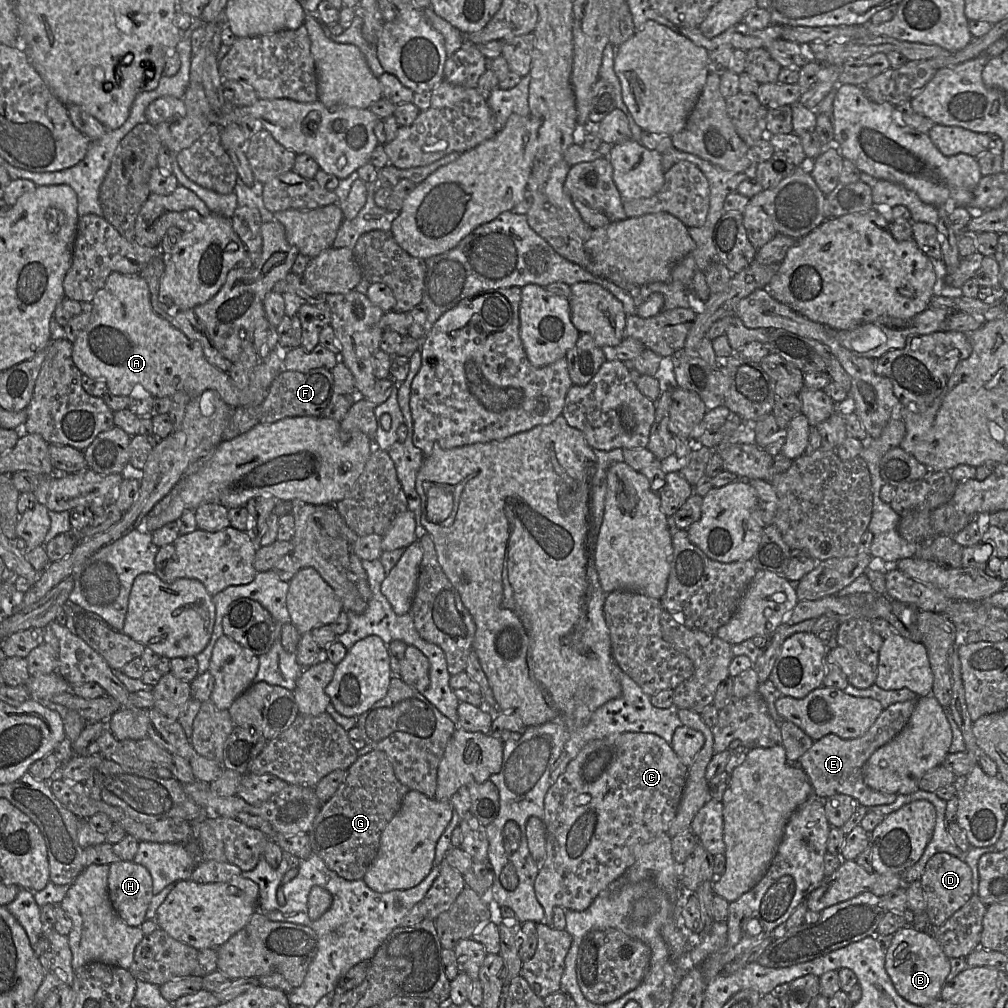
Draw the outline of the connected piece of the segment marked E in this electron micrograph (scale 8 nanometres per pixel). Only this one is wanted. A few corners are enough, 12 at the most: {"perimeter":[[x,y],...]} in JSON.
{"perimeter":[[919,697],[883,709],[854,739],[828,734],[799,758],[813,794],[893,803],[863,778],[870,756],[907,724]]}

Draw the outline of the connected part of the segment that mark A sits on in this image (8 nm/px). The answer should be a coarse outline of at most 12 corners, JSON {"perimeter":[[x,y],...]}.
{"perimeter":[[112,272],[72,343],[115,396],[258,406],[287,349],[248,387],[154,312],[138,274]]}

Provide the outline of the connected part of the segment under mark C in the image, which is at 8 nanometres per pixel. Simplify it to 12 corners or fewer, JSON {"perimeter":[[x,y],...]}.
{"perimeter":[[652,733],[589,742],[544,799],[544,923],[582,911],[675,818]]}

